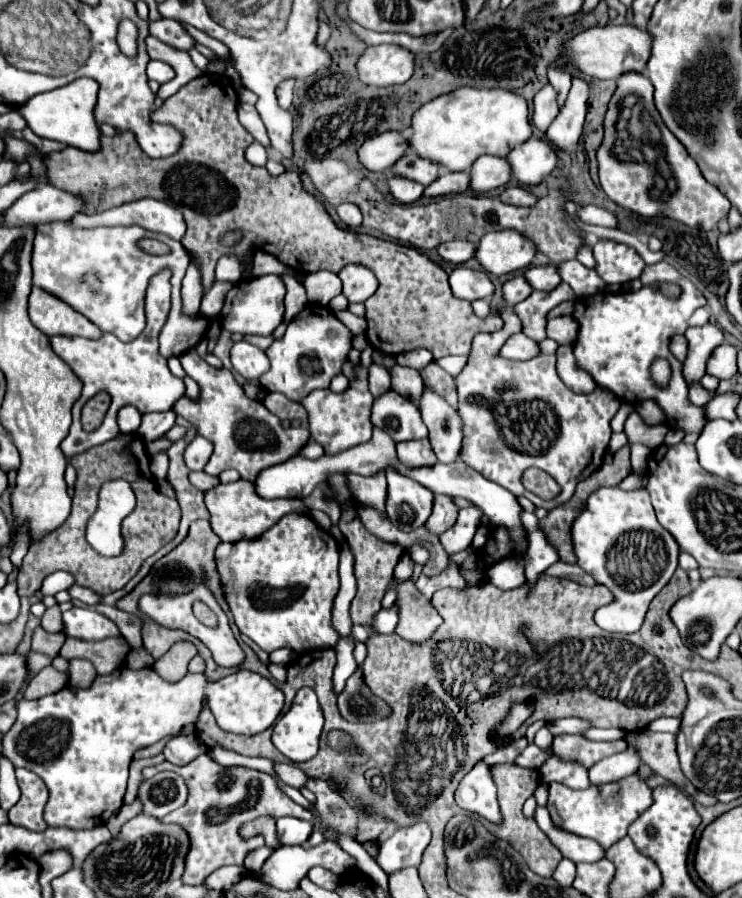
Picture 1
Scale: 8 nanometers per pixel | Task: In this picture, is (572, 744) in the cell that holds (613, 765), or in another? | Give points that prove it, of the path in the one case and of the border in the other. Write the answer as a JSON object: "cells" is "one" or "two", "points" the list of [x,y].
{"cells":"two","points":[[586,772],[594,764],[596,764],[596,762],[602,760],[602,758],[614,754],[619,754],[620,752],[625,752],[629,747]]}

